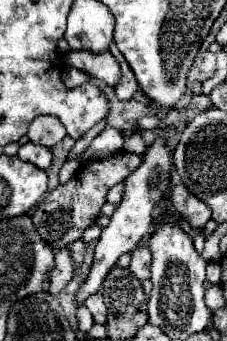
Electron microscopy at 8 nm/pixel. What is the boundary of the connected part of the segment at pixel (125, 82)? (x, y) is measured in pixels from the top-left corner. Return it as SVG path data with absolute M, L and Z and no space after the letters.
M112 44L110 46L112 48L112 54L114 54L114 58L118 60L118 64L120 64L120 68L122 68L122 76L120 76L120 82L116 84L116 96L118 96L118 100L122 100L122 102L126 102L126 100L132 100L132 96L134 96L134 92L138 90L138 82L136 82L136 76L132 74L132 70L130 70L130 66L126 64L126 60L124 60L124 56L116 50L116 46Z

